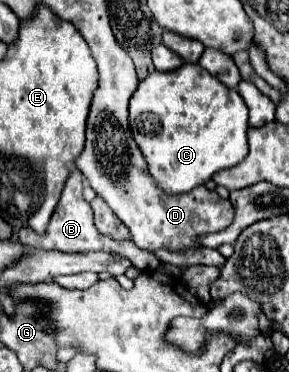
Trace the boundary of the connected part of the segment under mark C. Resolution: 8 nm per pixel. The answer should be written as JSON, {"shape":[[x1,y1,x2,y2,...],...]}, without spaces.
{"shape":[[158,45,156,49,152,49,152,63,158,71,150,73,144,81,140,81,138,89,130,97,128,105,130,131,140,147,140,153,146,161,148,173,154,179,154,183,168,195,188,193,194,187,200,187,206,181,210,181,214,173,238,165,248,155,248,139,246,139,248,111,236,89,224,87,224,83,218,83,218,79,214,79,214,75,210,75,200,65,190,63,182,65,182,59,168,47]]}

